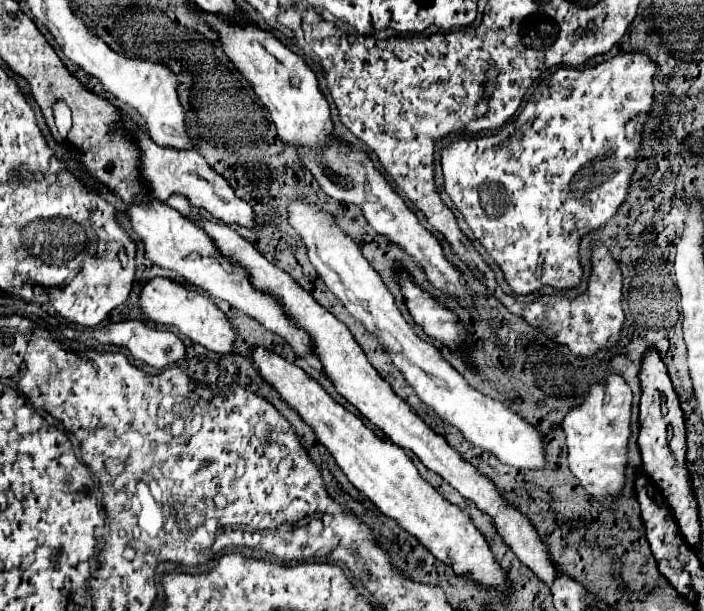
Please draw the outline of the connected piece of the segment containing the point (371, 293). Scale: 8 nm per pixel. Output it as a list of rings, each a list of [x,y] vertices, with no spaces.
[[[296,200],[288,206],[288,220],[302,236],[308,248],[308,258],[328,290],[344,304],[352,318],[356,318],[370,334],[376,336],[380,346],[392,358],[392,364],[402,372],[406,382],[426,406],[430,406],[434,412],[442,412],[442,420],[458,428],[470,444],[492,452],[500,462],[520,470],[546,466],[542,434],[502,402],[474,390],[462,378],[462,374],[444,360],[436,346],[416,336],[414,328],[400,314],[394,296],[388,292],[378,272],[362,256],[356,242],[334,224],[330,214],[318,206]]]

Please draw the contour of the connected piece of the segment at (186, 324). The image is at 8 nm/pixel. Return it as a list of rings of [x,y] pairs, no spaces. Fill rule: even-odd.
[[[156,276],[142,286],[142,290],[138,294],[138,304],[140,304],[142,314],[150,322],[178,328],[180,334],[188,336],[192,342],[202,344],[204,348],[208,348],[212,352],[218,352],[218,354],[232,352],[232,342],[236,336],[234,328],[230,326],[226,316],[218,310],[218,306],[210,298],[204,298],[204,296],[188,290],[186,286],[182,286],[170,278]]]

